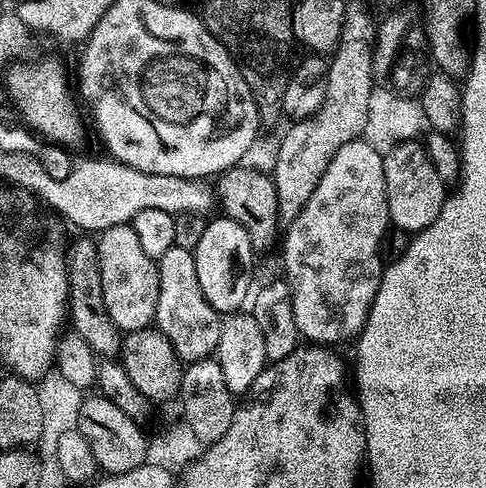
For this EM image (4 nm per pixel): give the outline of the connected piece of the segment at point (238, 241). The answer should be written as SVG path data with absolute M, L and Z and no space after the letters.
M223 214L217 216L217 220L214 218L208 220L206 230L194 250L198 266L198 283L202 286L202 294L206 294L206 302L210 302L210 306L214 306L216 312L231 314L241 311L249 303L250 293L254 288L254 283L252 284L254 253L250 246L250 237L246 235L246 230L242 230L242 226L238 226L238 222L234 222L229 216Z

